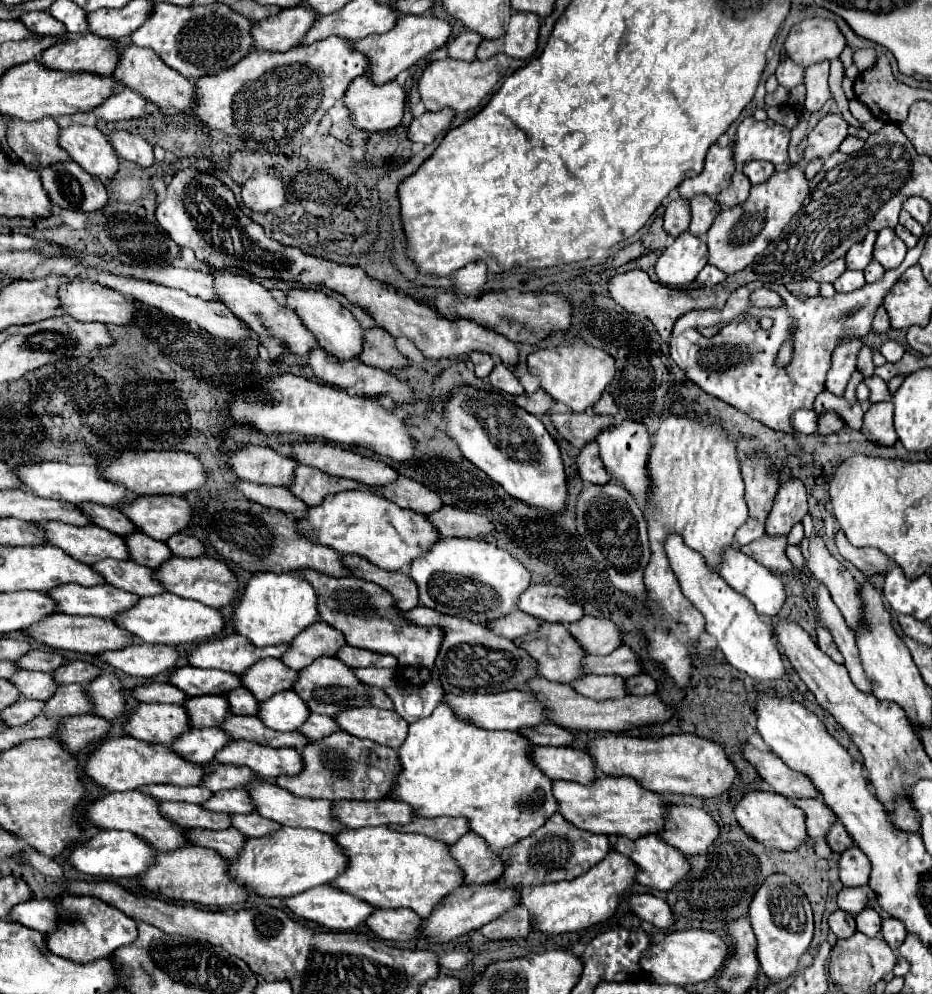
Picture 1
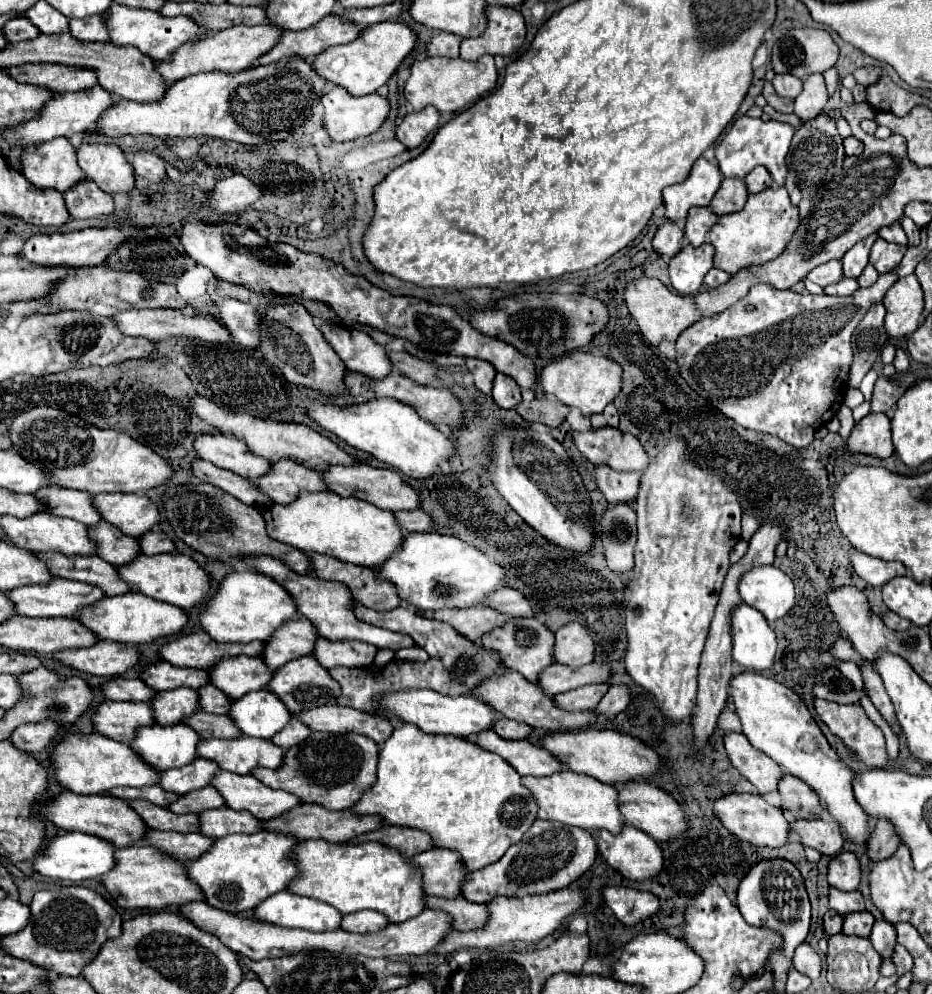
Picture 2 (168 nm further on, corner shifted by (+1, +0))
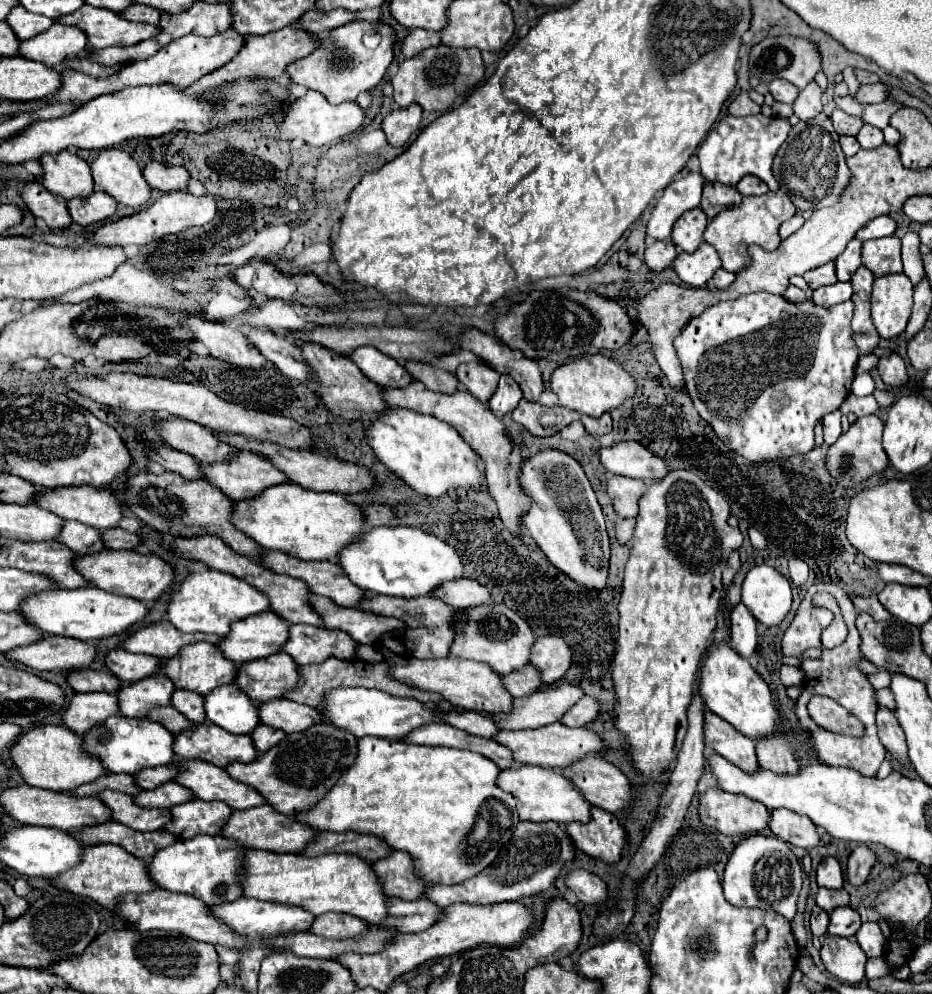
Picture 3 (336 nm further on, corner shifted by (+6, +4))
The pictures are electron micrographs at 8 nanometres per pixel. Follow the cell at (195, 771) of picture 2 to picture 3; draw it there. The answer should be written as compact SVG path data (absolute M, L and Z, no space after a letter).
M163 765L157 769L141 769L133 775L137 787L141 789L155 789L157 785L165 783L165 781L173 781L173 777L177 775L177 767L175 765Z

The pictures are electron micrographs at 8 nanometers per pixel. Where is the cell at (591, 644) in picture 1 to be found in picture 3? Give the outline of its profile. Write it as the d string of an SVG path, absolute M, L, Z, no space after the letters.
M555 635L541 637L531 647L529 665L533 665L539 671L543 685L553 685L569 669L571 649L561 637Z

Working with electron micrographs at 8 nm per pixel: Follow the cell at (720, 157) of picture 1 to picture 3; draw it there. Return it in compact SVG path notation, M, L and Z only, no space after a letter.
M689 173L687 177L671 181L651 211L651 219L647 221L647 237L655 241L667 241L673 223L685 211L699 207L701 189L703 181L699 173Z

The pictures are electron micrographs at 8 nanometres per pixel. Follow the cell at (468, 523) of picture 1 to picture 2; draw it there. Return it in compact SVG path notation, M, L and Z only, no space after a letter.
M416 509L416 511L398 511L396 513L396 519L400 523L400 527L406 531L406 533L414 533L414 531L432 531L436 525L434 525L434 519L422 511L422 509Z

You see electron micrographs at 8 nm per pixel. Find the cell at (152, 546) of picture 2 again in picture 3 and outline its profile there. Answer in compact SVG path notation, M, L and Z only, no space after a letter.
M113 527L113 529L105 529L101 533L101 539L105 543L105 547L109 549L135 549L139 545L137 535L123 531L121 527Z

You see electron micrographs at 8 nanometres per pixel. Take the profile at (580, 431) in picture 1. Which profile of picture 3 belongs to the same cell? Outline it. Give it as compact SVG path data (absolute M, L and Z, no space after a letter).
M623 441L609 449L599 449L603 467L611 475L623 475L643 481L661 481L671 469L637 441Z

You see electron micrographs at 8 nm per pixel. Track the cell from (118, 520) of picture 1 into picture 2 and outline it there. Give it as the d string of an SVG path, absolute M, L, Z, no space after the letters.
M50 485L50 489L42 489L42 493L38 493L38 499L46 505L46 511L52 515L70 517L84 525L96 525L104 521L98 509L94 507L92 495L86 491Z

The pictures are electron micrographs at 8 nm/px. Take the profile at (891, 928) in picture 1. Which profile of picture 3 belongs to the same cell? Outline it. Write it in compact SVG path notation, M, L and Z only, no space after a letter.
M863 923L855 933L855 939L867 957L883 957L885 937L877 923Z

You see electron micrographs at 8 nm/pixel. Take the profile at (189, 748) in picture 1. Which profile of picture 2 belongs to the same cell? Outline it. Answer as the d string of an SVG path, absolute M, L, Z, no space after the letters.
M152 725L138 729L138 739L130 745L148 765L168 771L194 761L200 741L202 737L188 725Z

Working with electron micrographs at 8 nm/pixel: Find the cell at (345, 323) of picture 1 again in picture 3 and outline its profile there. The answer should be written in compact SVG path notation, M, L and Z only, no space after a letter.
M373 347L357 349L357 353L353 353L351 361L371 381L375 381L381 387L399 387L401 389L401 387L407 387L413 381L413 377L407 373L405 367L401 367L391 357L377 353L377 349L373 349Z

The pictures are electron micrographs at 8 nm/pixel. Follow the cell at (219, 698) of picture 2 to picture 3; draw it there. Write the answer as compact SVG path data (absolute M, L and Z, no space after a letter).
M177 689L171 695L171 705L193 723L203 723L203 719L205 719L203 697L197 695L197 693L187 693L183 689Z

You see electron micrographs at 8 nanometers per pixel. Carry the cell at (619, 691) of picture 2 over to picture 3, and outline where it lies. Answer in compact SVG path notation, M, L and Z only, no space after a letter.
M585 695L561 717L561 723L567 727L583 727L585 723L593 721L593 717L597 717L597 701Z

